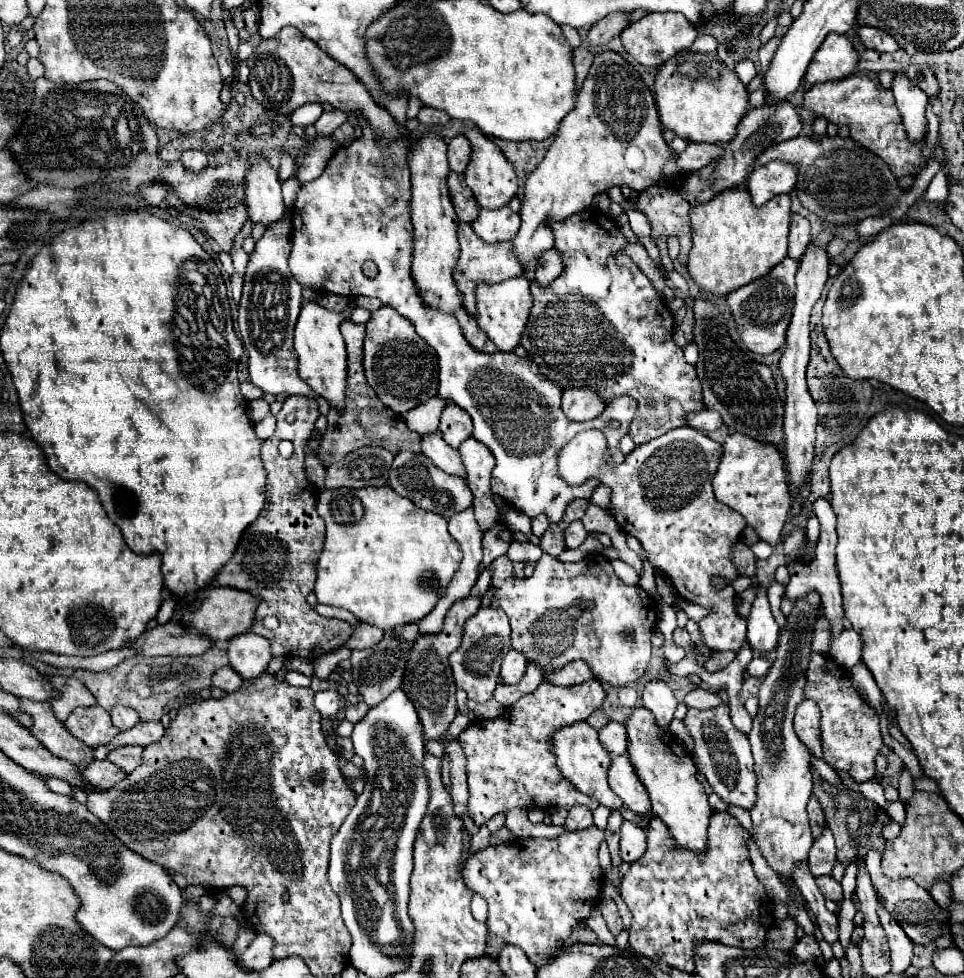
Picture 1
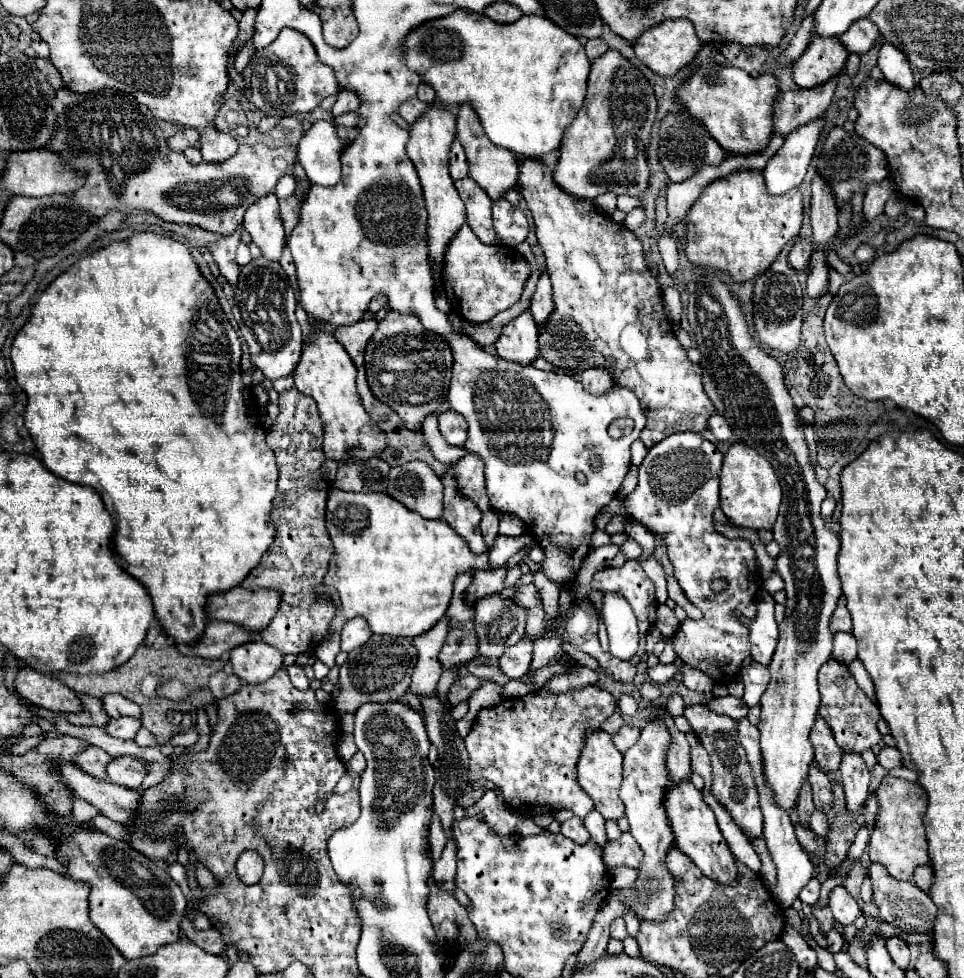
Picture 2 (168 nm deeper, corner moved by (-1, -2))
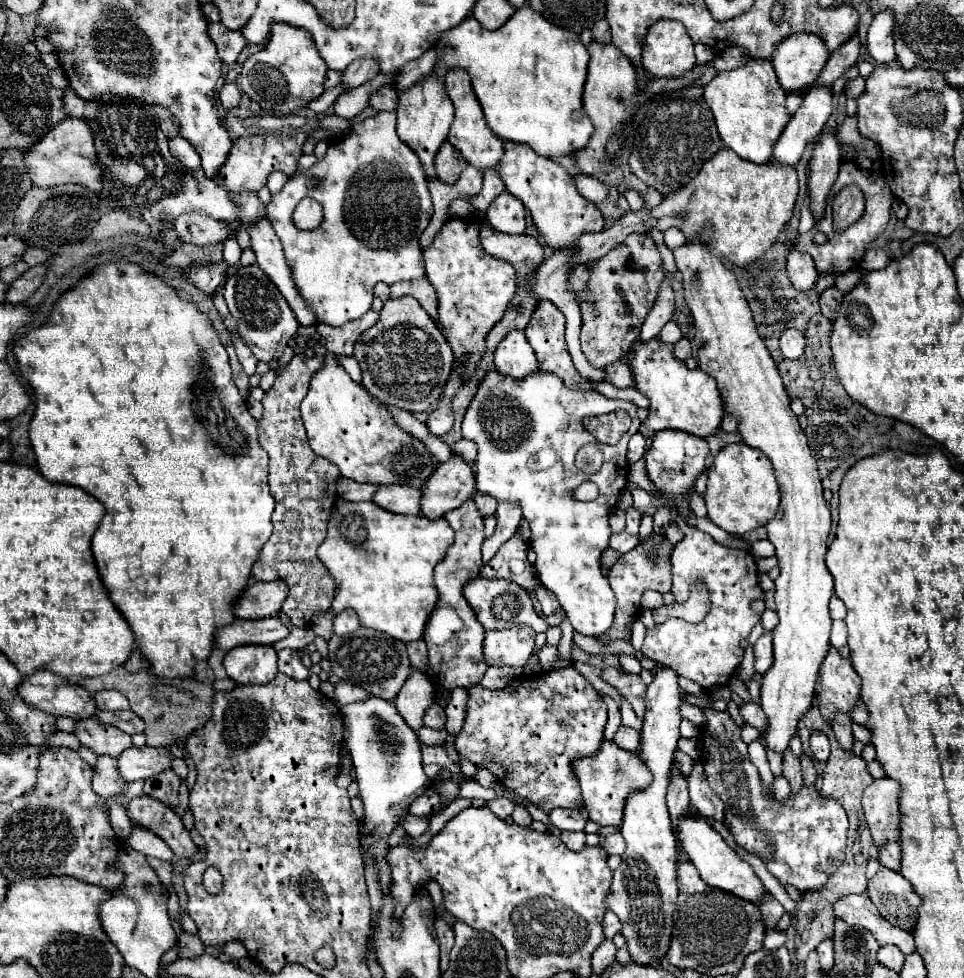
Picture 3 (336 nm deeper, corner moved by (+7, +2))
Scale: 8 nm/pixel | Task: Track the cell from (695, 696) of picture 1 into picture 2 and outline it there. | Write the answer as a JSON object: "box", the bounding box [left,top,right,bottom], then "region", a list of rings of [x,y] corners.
{"box":[708,696,748,720],"region":[[[724,696],[724,698],[716,698],[712,702],[708,702],[708,708],[716,710],[718,714],[726,714],[734,720],[742,720],[748,716],[748,704],[740,698],[734,698],[734,696]]]}

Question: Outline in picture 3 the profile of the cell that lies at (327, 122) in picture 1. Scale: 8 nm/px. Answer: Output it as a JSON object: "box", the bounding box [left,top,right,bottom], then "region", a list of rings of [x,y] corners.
{"box":[342,60,378,90],"region":[[[356,60],[352,62],[344,72],[342,72],[342,86],[346,90],[352,90],[356,86],[362,86],[366,82],[370,82],[374,76],[378,74],[378,66],[376,66],[376,60]]]}

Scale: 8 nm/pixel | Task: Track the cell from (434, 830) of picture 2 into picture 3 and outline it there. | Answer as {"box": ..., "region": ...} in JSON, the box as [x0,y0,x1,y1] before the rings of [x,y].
{"box":[402,816,430,838],"region":[[[408,816],[402,824],[402,828],[412,836],[412,838],[420,838],[424,832],[428,832],[430,820],[428,818],[418,818],[418,816]]]}

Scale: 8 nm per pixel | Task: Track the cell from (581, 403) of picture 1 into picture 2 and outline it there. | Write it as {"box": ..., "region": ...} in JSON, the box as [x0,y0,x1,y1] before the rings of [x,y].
{"box":[580,368,614,396],"region":[[[588,368],[580,374],[580,382],[584,384],[584,388],[596,396],[600,396],[600,392],[608,392],[608,388],[614,386],[612,374],[606,372],[606,368]]]}

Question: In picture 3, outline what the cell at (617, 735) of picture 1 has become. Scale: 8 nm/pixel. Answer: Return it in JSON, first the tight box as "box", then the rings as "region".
{"box":[614,726,640,752],"region":[[[620,726],[618,732],[614,734],[614,742],[616,742],[620,748],[628,750],[628,752],[634,752],[634,750],[638,748],[638,738],[640,738],[638,730],[628,728],[628,726]]]}

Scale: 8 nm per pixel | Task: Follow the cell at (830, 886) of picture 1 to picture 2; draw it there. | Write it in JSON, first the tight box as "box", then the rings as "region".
{"box":[828,886,862,926],"region":[[[838,886],[830,892],[828,906],[832,908],[834,920],[844,926],[852,924],[862,914],[862,906],[858,904],[858,900],[854,900],[852,894],[848,894],[846,888],[842,888],[842,886]]]}

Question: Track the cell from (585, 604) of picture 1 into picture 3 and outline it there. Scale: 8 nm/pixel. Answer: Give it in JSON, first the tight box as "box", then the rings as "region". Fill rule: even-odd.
{"box":[596,536,672,642],"region":[[[648,536],[644,542],[640,542],[634,550],[622,554],[618,558],[618,562],[608,570],[606,578],[612,586],[612,590],[616,590],[616,598],[618,598],[618,610],[616,610],[616,618],[614,618],[614,626],[606,632],[596,636],[598,642],[614,642],[614,640],[626,640],[630,642],[632,638],[632,624],[638,620],[640,616],[640,598],[646,590],[658,590],[658,592],[668,592],[670,584],[672,584],[672,572],[670,572],[670,552],[672,552],[672,544],[666,542],[664,536]],[[656,550],[656,558],[650,558],[648,552]]]}

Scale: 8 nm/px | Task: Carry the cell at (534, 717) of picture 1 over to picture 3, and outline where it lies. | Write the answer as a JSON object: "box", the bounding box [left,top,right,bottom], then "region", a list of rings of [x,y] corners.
{"box":[456,668,608,812],"region":[[[574,668],[518,676],[500,690],[486,690],[476,684],[468,688],[466,720],[460,734],[456,736],[456,750],[464,760],[470,760],[478,768],[490,770],[504,788],[516,792],[544,812],[558,806],[580,808],[582,796],[576,774],[572,772],[572,760],[576,760],[578,756],[590,756],[600,748],[606,720],[608,716],[602,696]]]}

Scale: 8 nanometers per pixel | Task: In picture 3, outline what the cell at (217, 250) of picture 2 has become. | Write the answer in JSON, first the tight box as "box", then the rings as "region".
{"box":[176,212,232,246],"region":[[[188,212],[176,218],[176,232],[182,242],[194,246],[216,246],[230,238],[232,230],[224,222],[216,222],[202,212]]]}

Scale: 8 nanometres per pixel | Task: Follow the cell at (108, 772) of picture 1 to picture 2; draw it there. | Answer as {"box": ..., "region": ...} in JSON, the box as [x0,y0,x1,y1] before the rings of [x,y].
{"box":[108,756,148,788],"region":[[[118,756],[108,764],[108,782],[126,786],[126,788],[140,788],[144,776],[148,774],[148,762],[134,756]]]}

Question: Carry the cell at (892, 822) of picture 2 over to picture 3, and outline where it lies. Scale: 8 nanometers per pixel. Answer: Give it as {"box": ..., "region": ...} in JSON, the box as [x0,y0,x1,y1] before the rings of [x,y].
{"box":[862,776,900,850],"region":[[[888,776],[874,780],[862,792],[864,816],[874,840],[874,848],[880,850],[888,840],[900,840],[900,784]]]}

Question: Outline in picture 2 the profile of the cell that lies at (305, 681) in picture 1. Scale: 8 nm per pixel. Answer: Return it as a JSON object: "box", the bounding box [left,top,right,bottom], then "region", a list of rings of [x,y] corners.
{"box":[286,664,310,690],"region":[[[292,664],[292,666],[288,666],[286,670],[288,670],[288,676],[290,676],[292,684],[294,684],[298,690],[306,690],[306,688],[310,686],[310,680],[306,678],[306,674],[304,674],[304,668],[302,668],[302,666]]]}

